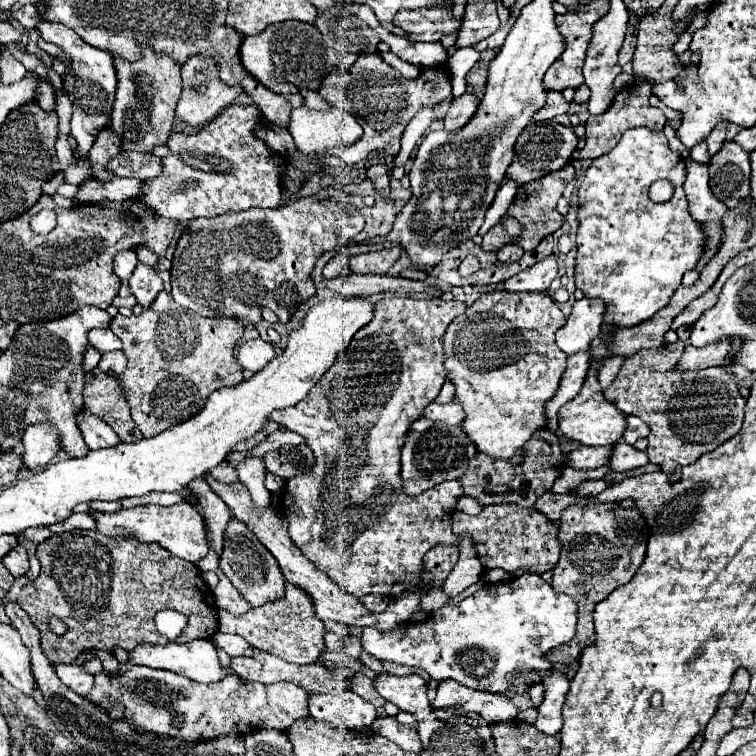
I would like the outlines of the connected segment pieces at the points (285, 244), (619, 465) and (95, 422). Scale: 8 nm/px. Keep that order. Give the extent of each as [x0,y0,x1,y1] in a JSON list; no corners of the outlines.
[[171,196,363,324],[609,440,649,472],[79,412,119,450]]

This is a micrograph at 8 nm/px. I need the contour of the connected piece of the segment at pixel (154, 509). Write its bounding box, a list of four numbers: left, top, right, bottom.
[93,502,207,562]

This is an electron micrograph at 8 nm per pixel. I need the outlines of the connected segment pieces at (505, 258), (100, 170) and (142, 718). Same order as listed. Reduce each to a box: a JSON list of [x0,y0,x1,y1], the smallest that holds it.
[[497,244,523,262],[89,128,121,182],[87,666,309,742]]

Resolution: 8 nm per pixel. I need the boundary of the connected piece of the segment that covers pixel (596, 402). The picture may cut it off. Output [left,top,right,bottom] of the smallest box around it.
[559,326,625,446]

